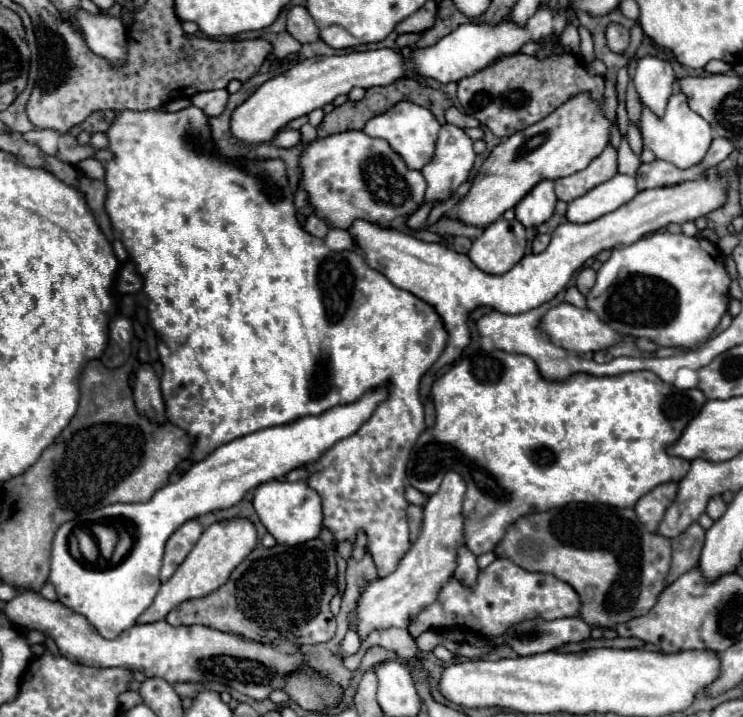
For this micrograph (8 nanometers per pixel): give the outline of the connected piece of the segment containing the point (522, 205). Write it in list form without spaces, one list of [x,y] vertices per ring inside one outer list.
[[[542,180],[516,204],[514,210],[516,210],[516,218],[526,228],[530,228],[546,222],[554,214],[554,206],[556,206],[554,182]]]

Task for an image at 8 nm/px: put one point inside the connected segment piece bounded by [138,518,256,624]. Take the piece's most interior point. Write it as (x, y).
(222, 546)

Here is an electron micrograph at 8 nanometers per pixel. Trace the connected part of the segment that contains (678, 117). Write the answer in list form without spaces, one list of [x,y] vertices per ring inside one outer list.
[[[674,92],[670,96],[664,116],[656,116],[652,110],[642,108],[640,132],[642,132],[644,148],[650,148],[658,160],[672,162],[678,168],[690,168],[698,164],[706,156],[706,150],[710,148],[712,142],[710,124],[688,108],[688,98],[684,96],[684,92]]]

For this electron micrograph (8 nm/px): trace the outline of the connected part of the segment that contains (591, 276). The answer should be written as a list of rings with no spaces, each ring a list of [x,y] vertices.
[[[582,268],[578,274],[576,274],[576,288],[582,292],[582,294],[588,294],[588,290],[592,288],[592,284],[596,282],[596,272],[592,268]]]

